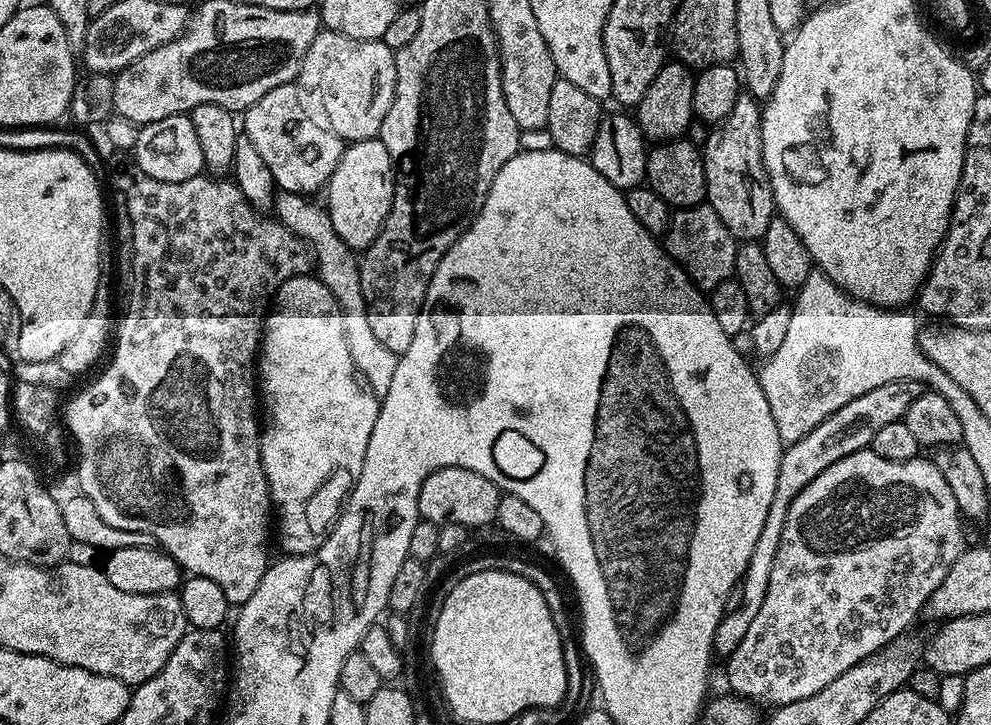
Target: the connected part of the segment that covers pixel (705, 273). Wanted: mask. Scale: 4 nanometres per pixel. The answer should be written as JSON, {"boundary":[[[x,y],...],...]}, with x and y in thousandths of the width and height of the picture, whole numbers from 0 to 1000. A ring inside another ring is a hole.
{"boundary":[[[712,279],[683,288],[675,299],[670,339],[676,354],[686,364],[699,392],[708,403],[717,403],[729,388],[738,385],[742,377],[745,332],[737,323],[724,292]]]}

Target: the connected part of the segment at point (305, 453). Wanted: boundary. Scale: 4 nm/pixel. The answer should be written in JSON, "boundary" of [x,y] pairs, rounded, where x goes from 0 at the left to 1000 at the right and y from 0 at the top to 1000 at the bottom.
{"boundary":[[[318,379],[285,389],[275,408],[260,487],[260,535],[264,542],[262,625],[274,683],[276,734],[283,738],[284,763],[307,767],[329,748],[343,716],[361,654],[365,654],[365,632],[369,632],[369,615],[373,615],[373,599],[383,570],[383,552],[364,526],[357,494],[353,494],[341,417]]]}

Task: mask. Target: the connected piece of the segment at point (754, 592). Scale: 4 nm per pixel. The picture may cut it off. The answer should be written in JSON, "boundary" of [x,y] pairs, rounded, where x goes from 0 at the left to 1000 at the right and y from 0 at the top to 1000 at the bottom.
{"boundary":[[[922,524],[894,527],[894,532],[886,532],[878,538],[878,543],[870,543],[870,549],[862,549],[862,554],[854,554],[850,566],[842,566],[838,577],[834,577],[813,604],[794,614],[785,643],[785,670],[781,670],[781,692],[777,692],[777,703],[773,709],[773,720],[765,735],[765,748],[761,752],[761,764],[757,764],[757,775],[751,788],[749,801],[752,811],[752,828],[745,841],[732,844],[727,854],[725,869],[720,874],[718,892],[721,903],[734,908],[745,897],[749,880],[753,880],[753,869],[761,859],[765,841],[769,841],[769,829],[773,825],[773,808],[777,808],[777,783],[781,781],[781,764],[785,759],[785,748],[789,748],[789,726],[793,726],[793,709],[797,703],[797,692],[834,648],[834,643],[842,643],[846,632],[854,632],[854,626],[871,623],[879,614],[882,599],[890,593],[898,582],[912,578],[914,566],[922,549],[934,539],[933,531]]]}

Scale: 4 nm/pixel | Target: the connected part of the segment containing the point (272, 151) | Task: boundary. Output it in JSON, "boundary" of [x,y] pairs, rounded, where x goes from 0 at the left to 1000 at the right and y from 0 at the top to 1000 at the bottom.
{"boundary":[[[298,114],[276,119],[276,124],[264,130],[260,141],[245,150],[244,182],[252,190],[252,196],[256,196],[268,229],[272,229],[272,240],[276,240],[282,263],[319,268],[315,265],[322,259],[324,263],[333,240],[337,240],[337,229],[341,229],[349,199],[336,185],[334,177],[322,164],[319,167],[307,150],[303,132],[304,123]]]}

